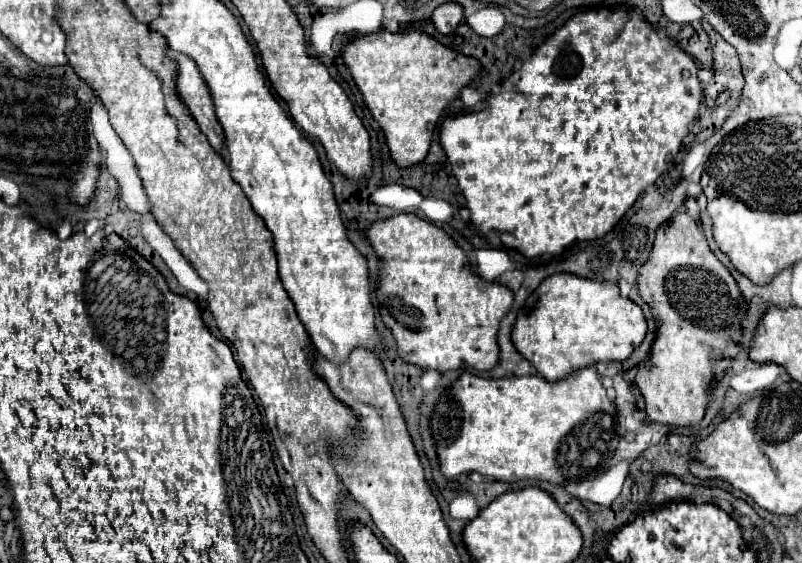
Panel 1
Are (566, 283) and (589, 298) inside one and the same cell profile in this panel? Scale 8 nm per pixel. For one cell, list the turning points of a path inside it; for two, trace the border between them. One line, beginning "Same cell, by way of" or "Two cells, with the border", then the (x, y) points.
Same cell, by way of (581, 283)

